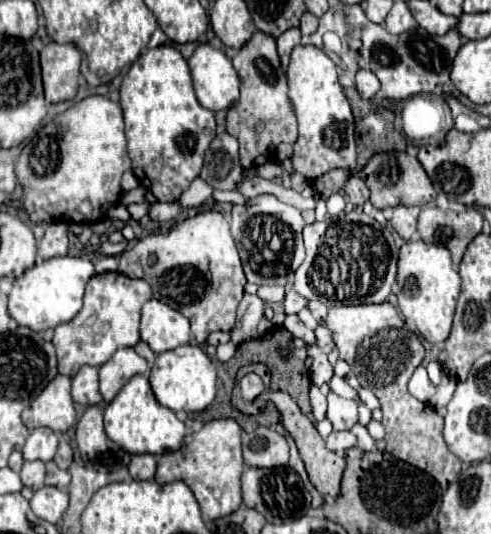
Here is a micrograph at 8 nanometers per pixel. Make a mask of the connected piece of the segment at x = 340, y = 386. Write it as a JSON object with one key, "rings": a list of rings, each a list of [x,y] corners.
{"rings":[[[333,375],[333,379],[329,381],[329,387],[331,387],[331,391],[333,391],[333,393],[337,393],[337,395],[341,395],[341,397],[347,397],[347,399],[357,399],[355,389],[351,389],[351,387],[345,383],[345,379],[343,379],[343,377]]]}

